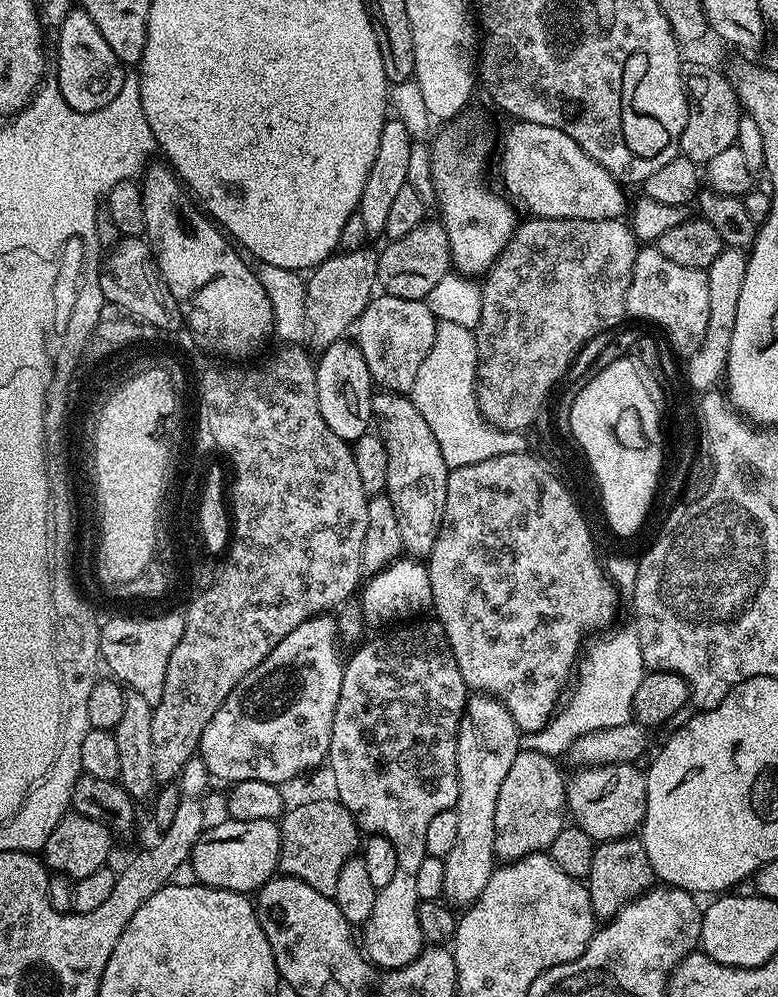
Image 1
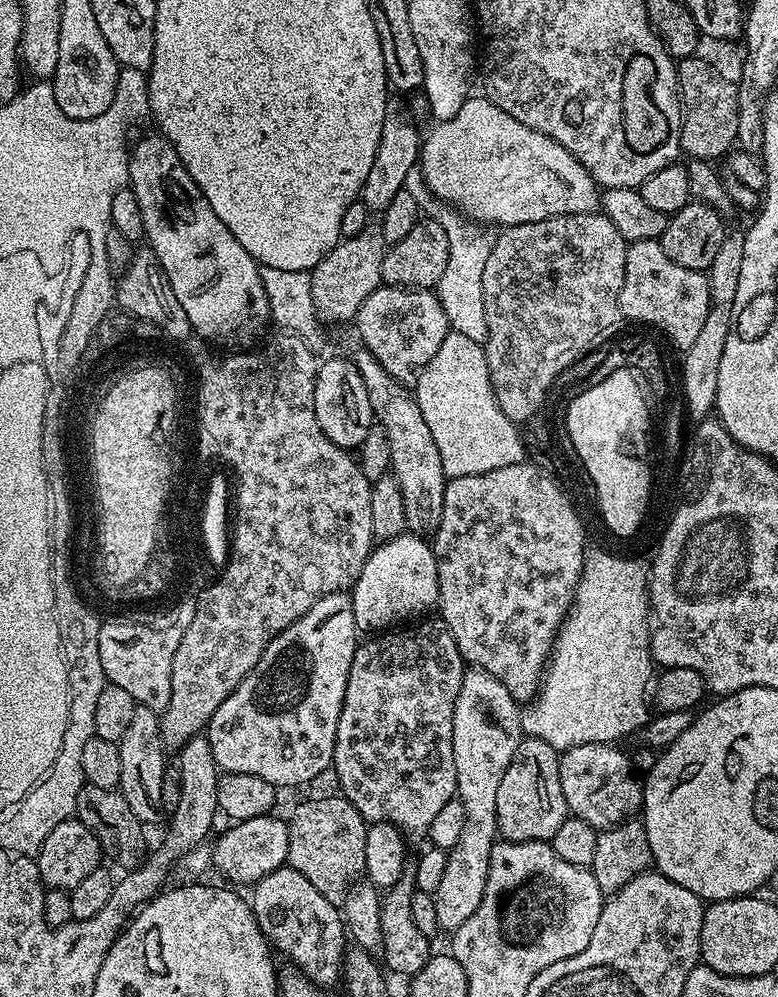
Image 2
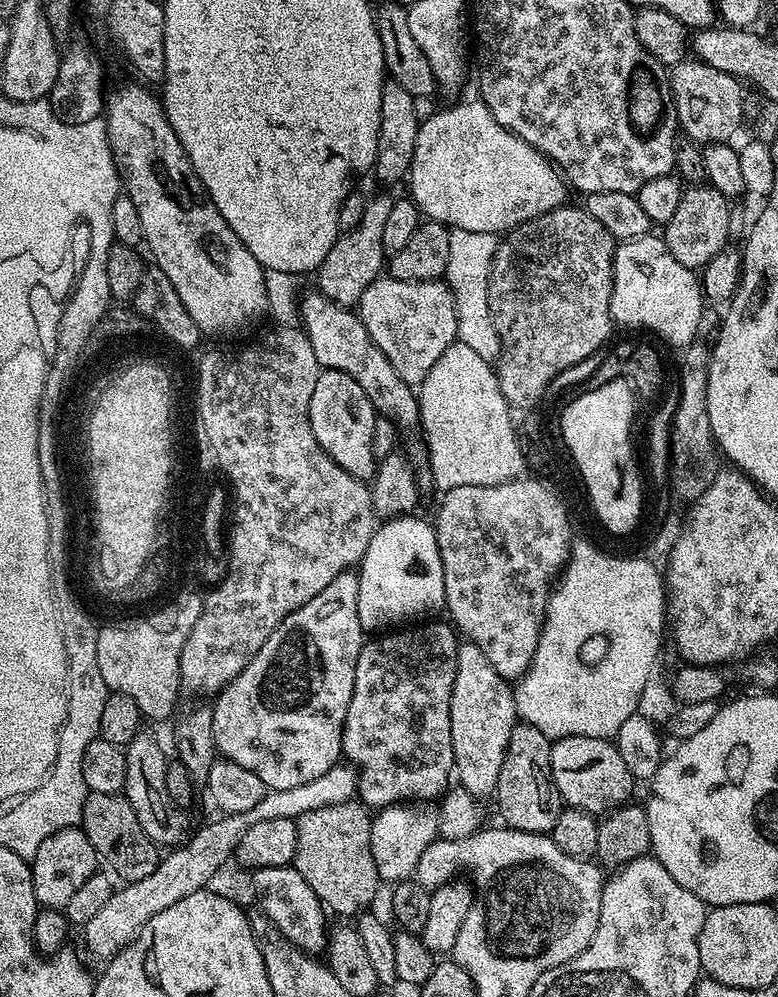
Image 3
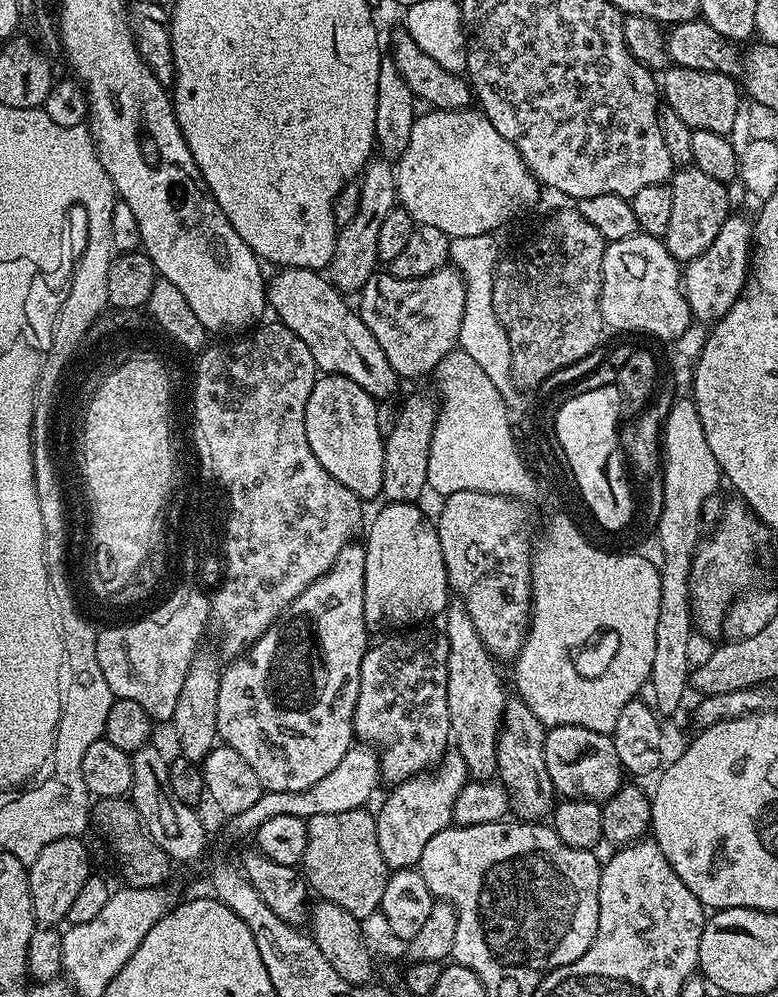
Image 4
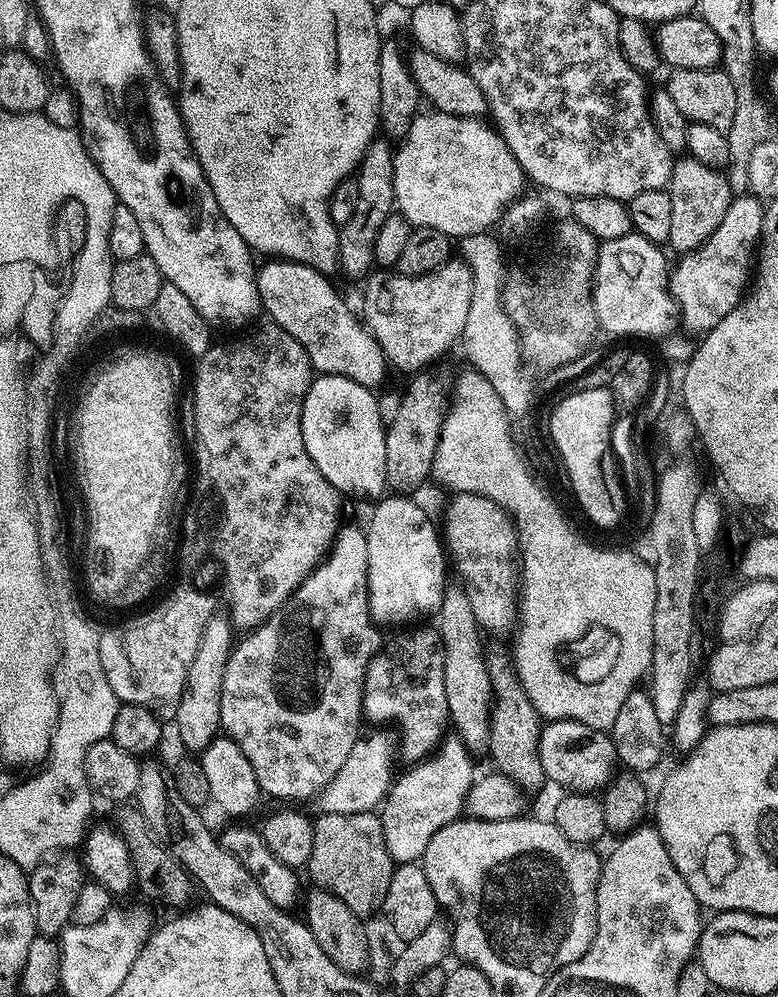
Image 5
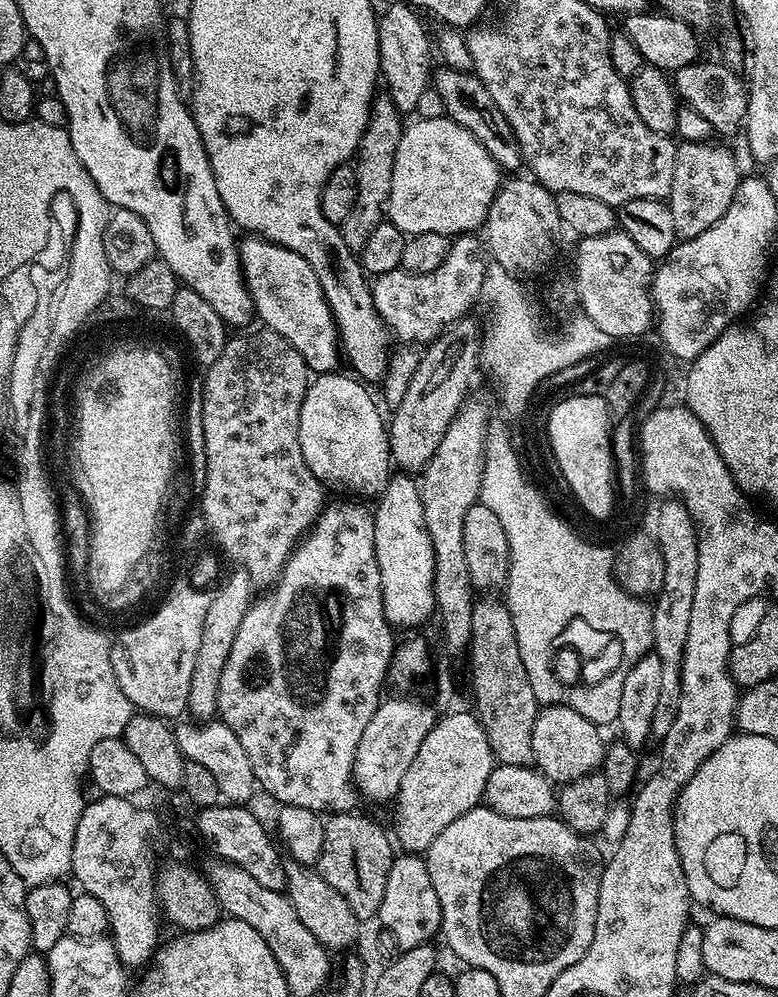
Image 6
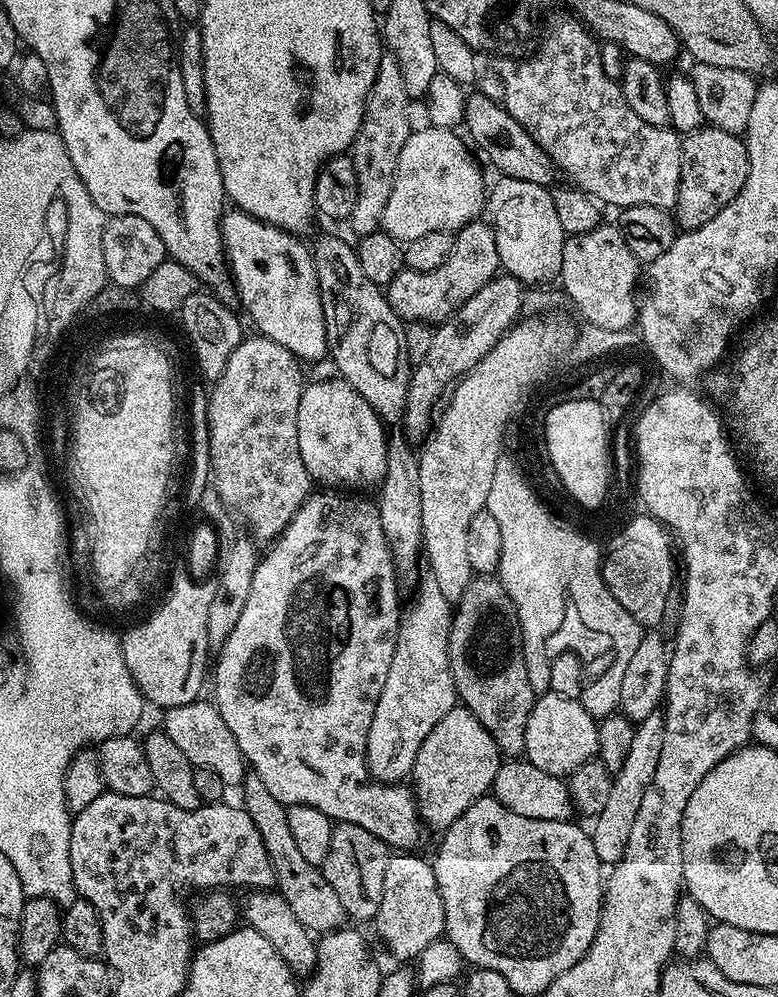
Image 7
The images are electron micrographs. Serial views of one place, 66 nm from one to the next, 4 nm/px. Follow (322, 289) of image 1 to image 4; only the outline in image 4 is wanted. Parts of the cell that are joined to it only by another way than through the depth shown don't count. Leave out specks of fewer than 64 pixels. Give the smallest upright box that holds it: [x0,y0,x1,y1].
[330,158,398,293]

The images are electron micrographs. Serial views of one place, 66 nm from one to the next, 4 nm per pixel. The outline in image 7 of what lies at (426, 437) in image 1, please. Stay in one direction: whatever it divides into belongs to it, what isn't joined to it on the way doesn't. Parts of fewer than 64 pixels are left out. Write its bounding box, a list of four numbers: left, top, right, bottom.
[220,210,329,360]

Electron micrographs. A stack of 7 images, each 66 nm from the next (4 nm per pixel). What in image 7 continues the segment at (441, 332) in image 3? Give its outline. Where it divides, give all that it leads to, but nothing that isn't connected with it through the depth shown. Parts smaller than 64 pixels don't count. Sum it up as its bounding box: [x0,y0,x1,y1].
[386,218,501,325]

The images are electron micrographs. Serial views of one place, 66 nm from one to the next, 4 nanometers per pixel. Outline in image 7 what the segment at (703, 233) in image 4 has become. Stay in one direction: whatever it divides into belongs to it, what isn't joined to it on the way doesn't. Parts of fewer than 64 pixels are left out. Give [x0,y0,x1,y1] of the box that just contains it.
[674,126,748,231]

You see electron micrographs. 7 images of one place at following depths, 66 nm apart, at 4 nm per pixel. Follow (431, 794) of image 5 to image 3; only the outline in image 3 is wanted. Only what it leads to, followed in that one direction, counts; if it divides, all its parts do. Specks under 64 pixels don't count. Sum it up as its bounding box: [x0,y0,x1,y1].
[370,802,437,881]

